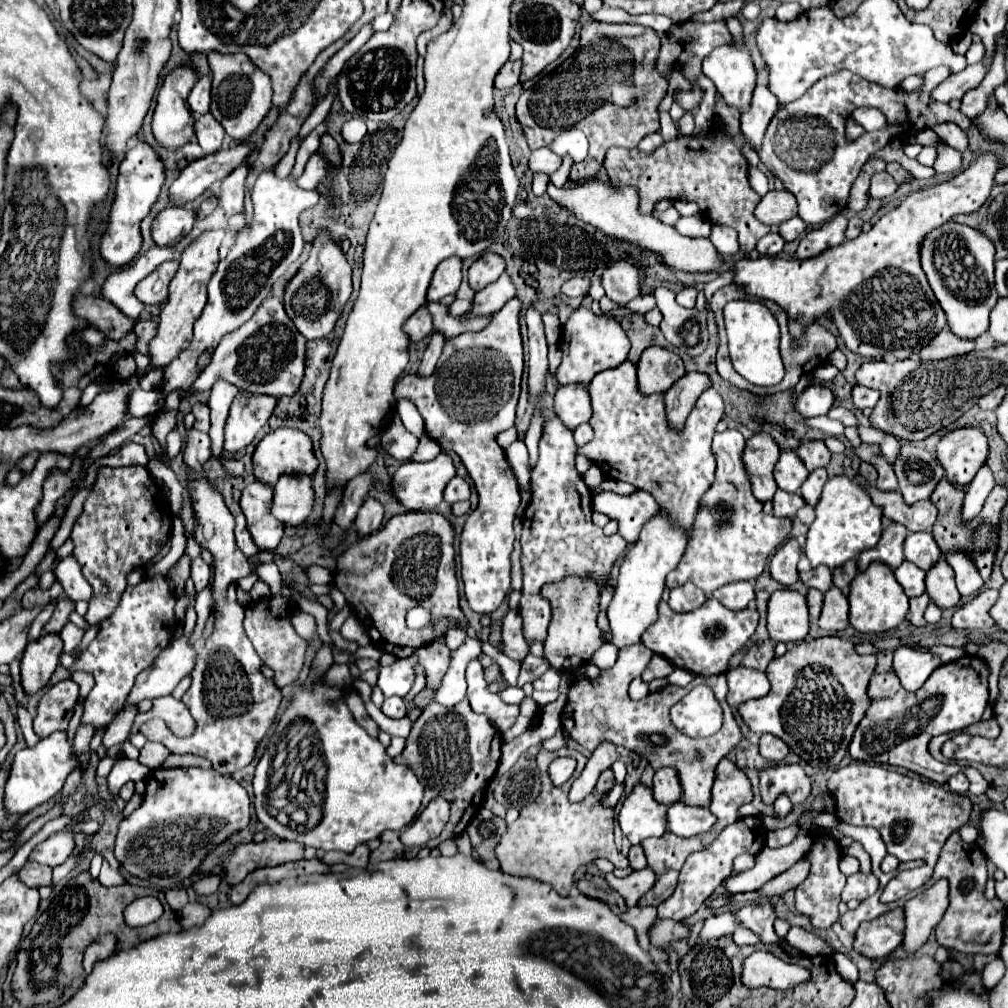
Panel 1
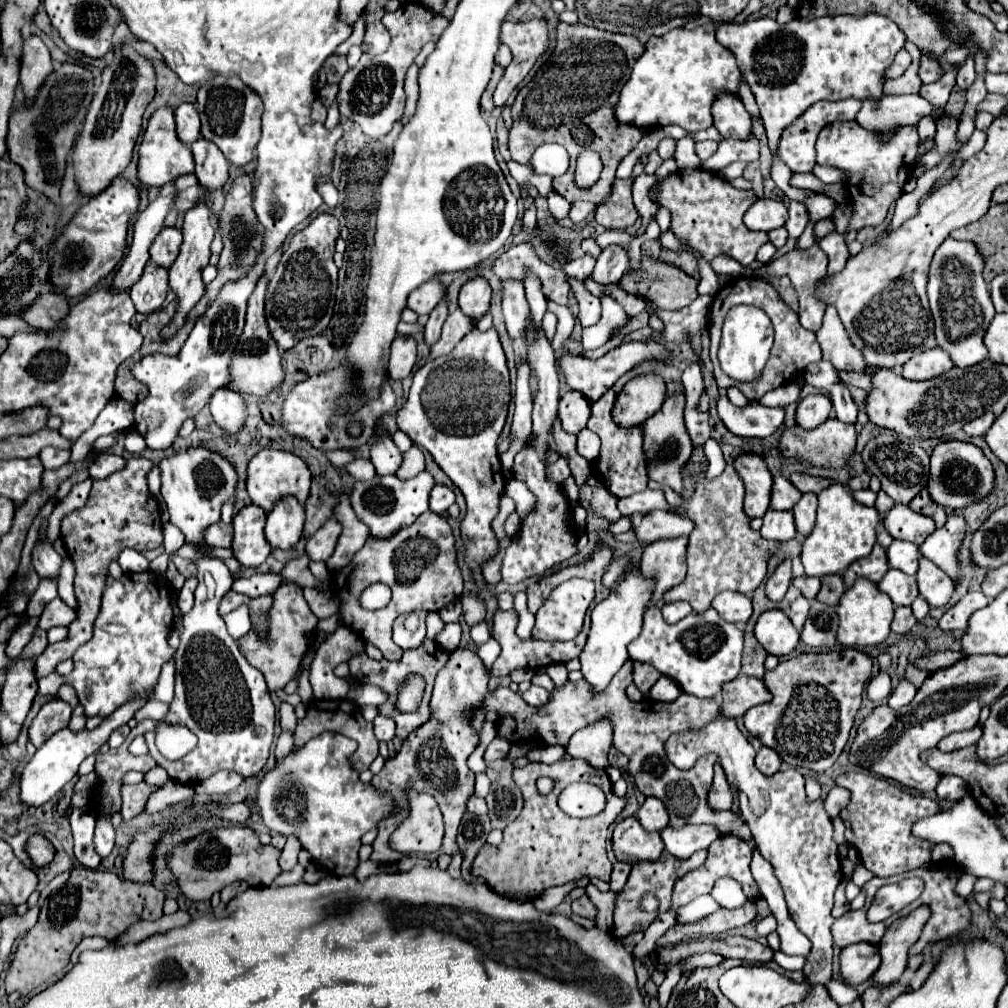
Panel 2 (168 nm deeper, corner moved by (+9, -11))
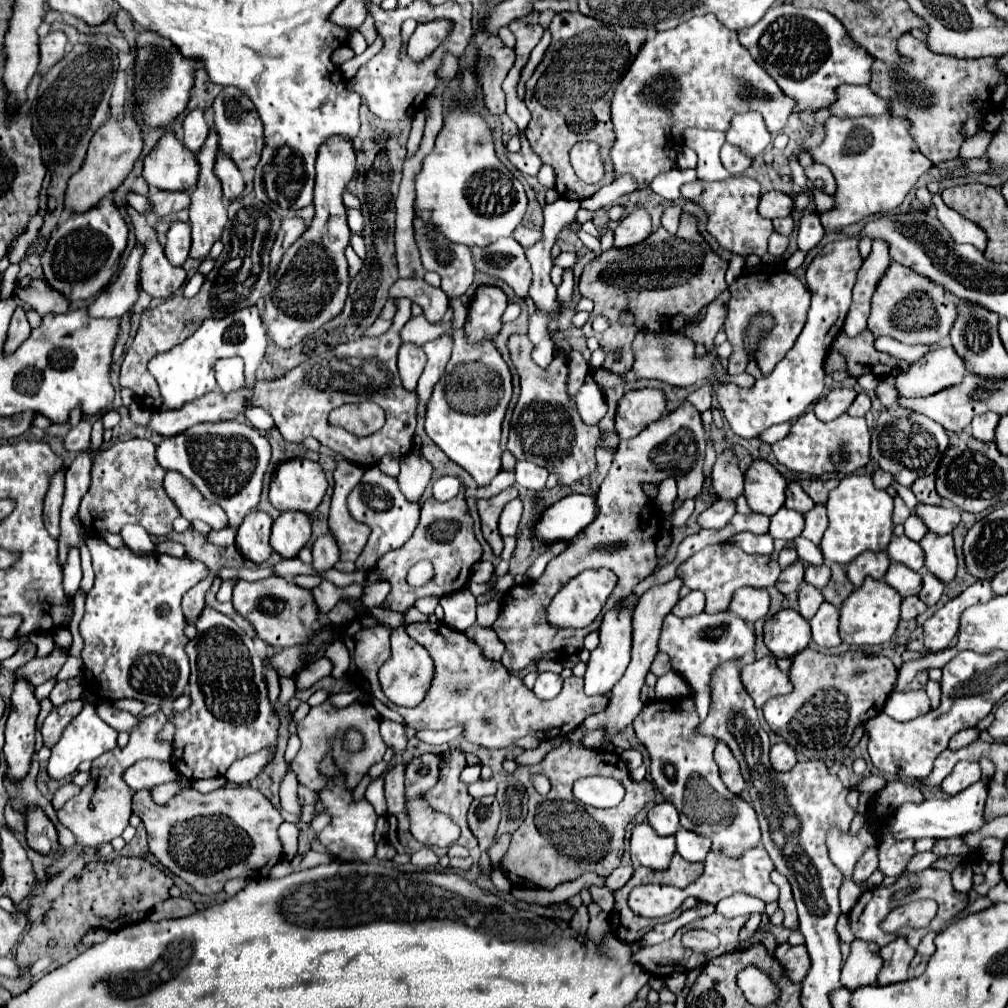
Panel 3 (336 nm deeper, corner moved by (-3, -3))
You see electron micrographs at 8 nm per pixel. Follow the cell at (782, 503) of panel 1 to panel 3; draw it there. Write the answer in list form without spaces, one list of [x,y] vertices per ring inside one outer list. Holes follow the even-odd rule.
[[[782,507],[776,515],[770,517],[770,535],[774,539],[792,541],[792,539],[800,537],[802,531],[804,531],[804,515],[802,513]]]

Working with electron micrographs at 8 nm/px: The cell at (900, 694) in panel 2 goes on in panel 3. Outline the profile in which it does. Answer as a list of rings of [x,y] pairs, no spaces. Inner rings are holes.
[[[908,691],[904,695],[890,695],[884,713],[900,723],[912,721],[930,711],[930,699],[926,691]]]

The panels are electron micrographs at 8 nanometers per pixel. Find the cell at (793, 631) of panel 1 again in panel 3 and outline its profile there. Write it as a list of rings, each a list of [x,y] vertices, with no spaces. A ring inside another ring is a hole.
[[[782,609],[764,625],[764,643],[776,657],[792,657],[810,643],[810,625],[794,609]]]

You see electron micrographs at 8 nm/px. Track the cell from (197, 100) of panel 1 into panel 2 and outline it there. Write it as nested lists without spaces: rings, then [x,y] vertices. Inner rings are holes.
[[[182,103],[176,113],[176,133],[184,143],[192,143],[200,137],[200,119],[198,119],[198,111],[192,103]]]

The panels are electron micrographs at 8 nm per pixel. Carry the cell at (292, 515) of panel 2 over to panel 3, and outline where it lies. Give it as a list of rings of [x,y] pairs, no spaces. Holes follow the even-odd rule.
[[[284,511],[272,525],[270,545],[282,559],[296,559],[310,539],[310,517],[298,511]]]

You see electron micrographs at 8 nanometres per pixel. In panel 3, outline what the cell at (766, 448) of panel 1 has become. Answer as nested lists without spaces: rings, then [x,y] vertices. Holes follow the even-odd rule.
[[[754,461],[746,471],[744,497],[754,513],[774,515],[784,505],[786,481],[766,461]]]

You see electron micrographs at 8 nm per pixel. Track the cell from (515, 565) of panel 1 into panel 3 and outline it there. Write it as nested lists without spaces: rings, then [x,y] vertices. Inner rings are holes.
[[[508,487],[490,499],[478,499],[482,533],[484,533],[484,539],[488,539],[494,555],[500,555],[500,551],[502,551],[502,537],[500,537],[498,529],[500,511],[504,509],[504,503],[508,503],[510,499],[516,499],[516,497],[518,497],[518,491],[514,487]]]

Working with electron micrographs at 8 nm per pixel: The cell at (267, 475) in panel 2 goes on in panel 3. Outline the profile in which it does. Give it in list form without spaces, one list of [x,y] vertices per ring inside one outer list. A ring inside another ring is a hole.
[[[292,459],[278,467],[278,471],[272,479],[272,485],[270,485],[270,503],[278,511],[300,511],[300,513],[310,515],[320,505],[320,501],[326,493],[326,487],[328,487],[326,475],[316,461]]]

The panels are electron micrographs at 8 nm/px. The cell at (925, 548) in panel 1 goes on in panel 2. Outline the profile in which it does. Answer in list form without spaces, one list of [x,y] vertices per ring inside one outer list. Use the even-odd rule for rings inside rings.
[[[894,541],[888,547],[888,563],[894,569],[904,571],[906,575],[916,575],[918,561],[920,561],[920,549],[914,543],[908,541]]]

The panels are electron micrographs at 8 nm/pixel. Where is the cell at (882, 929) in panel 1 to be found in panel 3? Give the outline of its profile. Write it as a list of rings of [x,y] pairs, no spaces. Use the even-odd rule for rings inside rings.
[[[854,941],[852,951],[842,967],[840,983],[848,991],[856,991],[856,987],[866,987],[876,983],[876,975],[882,967],[882,959],[878,955],[880,947],[876,943]]]

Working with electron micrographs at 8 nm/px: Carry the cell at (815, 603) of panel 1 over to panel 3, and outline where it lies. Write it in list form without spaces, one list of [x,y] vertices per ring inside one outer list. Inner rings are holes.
[[[808,583],[800,585],[800,591],[798,591],[798,605],[800,605],[800,609],[798,611],[800,611],[800,615],[804,619],[812,619],[816,615],[816,611],[818,611],[822,601],[824,601],[822,593],[816,587],[812,587]]]

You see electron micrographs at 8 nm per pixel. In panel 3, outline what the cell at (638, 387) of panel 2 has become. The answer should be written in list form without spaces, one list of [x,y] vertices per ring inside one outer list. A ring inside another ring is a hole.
[[[638,389],[628,391],[616,409],[614,431],[620,439],[632,439],[650,423],[658,421],[664,415],[666,397],[658,389]]]

